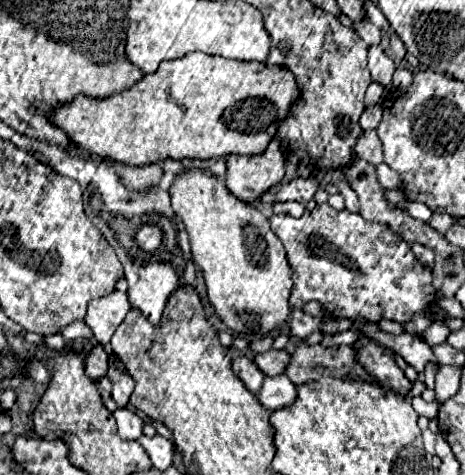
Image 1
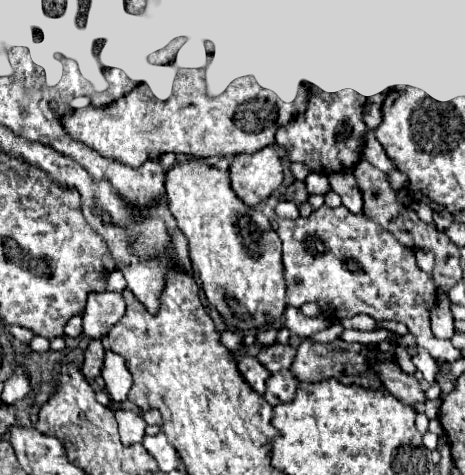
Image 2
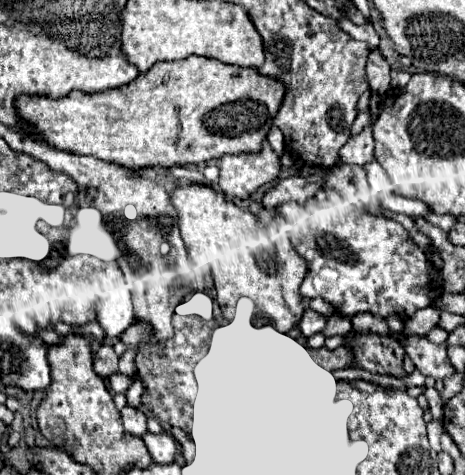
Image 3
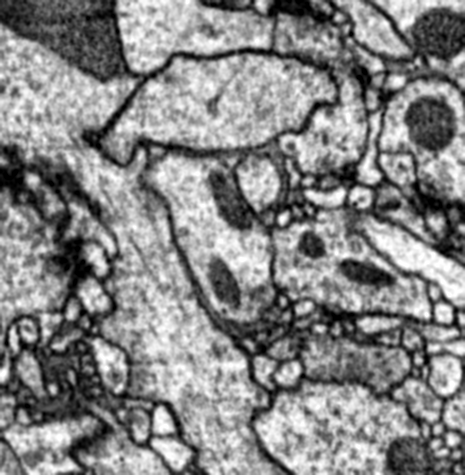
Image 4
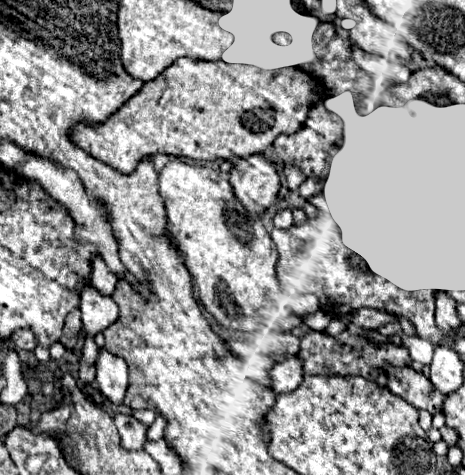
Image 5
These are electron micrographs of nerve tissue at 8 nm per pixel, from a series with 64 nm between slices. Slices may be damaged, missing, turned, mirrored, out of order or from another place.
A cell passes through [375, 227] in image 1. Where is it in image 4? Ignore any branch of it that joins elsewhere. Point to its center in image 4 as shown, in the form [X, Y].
[320, 259]

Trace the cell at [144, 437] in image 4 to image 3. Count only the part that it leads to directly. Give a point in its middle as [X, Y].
[135, 421]

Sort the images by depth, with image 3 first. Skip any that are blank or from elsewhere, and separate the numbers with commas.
3, 1, 2, 5, 4

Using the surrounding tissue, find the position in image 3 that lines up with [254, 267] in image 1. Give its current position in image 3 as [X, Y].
[260, 264]

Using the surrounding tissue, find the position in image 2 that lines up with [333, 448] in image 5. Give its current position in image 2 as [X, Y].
[331, 453]

